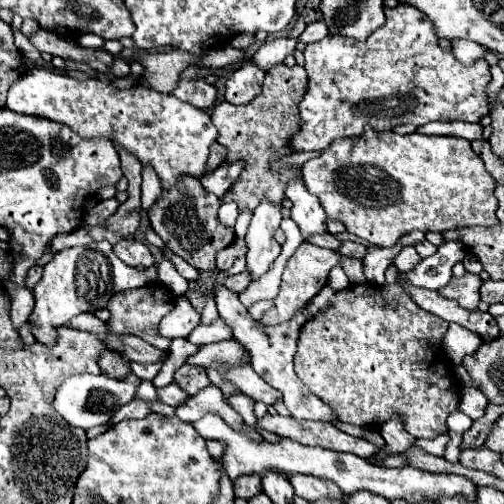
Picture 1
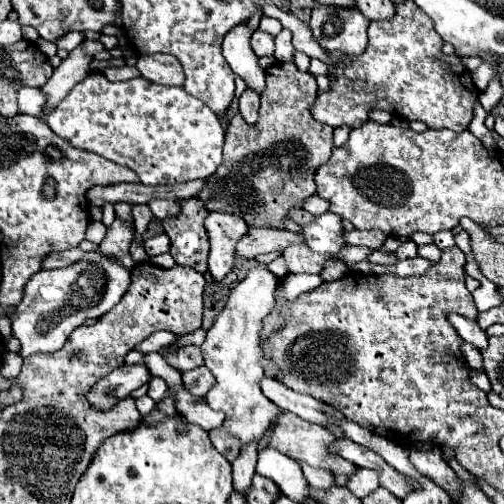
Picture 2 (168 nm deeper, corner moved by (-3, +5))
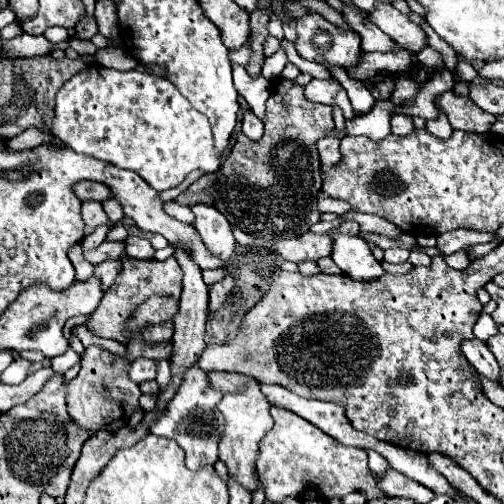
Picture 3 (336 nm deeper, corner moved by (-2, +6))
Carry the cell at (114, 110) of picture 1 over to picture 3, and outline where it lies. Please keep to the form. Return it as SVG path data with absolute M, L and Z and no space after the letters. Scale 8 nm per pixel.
M100 64L86 66L58 90L56 118L52 128L56 138L62 144L70 146L74 152L88 154L92 158L110 162L124 170L132 170L158 192L178 186L186 178L186 174L190 174L196 168L202 168L204 172L216 172L220 166L208 118L202 112L198 112L178 92L174 84L170 84L166 78L148 72L118 72L112 68L104 68Z

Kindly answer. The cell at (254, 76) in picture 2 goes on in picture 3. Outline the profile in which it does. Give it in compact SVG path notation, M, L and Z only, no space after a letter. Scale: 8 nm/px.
M234 66L232 70L234 70L234 86L236 86L238 94L244 96L250 110L256 112L256 116L260 120L264 120L264 112L266 112L264 102L270 96L270 90L268 90L270 82L264 76L256 76L256 78L248 76L244 66Z

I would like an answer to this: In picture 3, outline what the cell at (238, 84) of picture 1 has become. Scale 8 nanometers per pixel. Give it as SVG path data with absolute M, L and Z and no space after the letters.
M252 110L244 112L244 120L242 120L242 132L250 138L250 140L260 140L264 134L264 124L262 120L258 120Z

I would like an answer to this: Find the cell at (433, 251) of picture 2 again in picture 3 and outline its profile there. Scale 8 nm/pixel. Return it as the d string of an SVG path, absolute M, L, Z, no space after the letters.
M412 250L408 262L410 262L412 266L430 266L432 260L430 260L430 256L428 256L424 250Z

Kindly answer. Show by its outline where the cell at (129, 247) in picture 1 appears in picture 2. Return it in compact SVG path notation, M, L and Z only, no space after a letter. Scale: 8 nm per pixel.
M161 233L161 235L153 237L153 239L147 239L143 245L145 245L145 251L147 251L149 257L161 255L161 253L169 251L169 237L165 233Z

